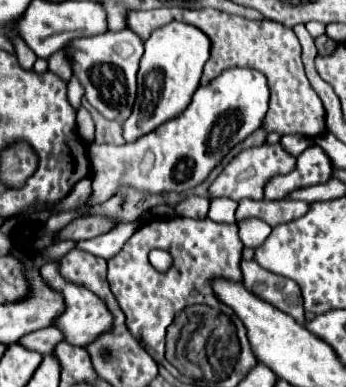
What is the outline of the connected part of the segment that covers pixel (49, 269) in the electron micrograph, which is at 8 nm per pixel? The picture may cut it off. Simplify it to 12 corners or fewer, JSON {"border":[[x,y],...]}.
{"border":[[58,262],[40,268],[68,310],[66,342],[88,346],[110,332],[112,312],[88,288],[68,282]]}

